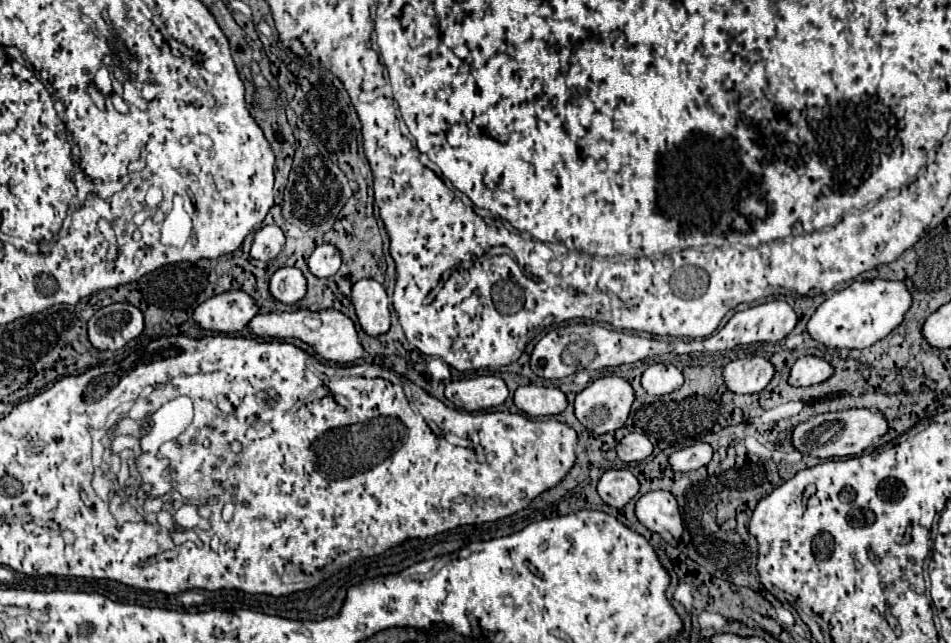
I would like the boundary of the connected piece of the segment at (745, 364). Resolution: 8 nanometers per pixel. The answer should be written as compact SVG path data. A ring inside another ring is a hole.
M763 356L735 360L723 368L723 380L727 388L735 394L761 392L765 390L765 386L771 382L773 376L775 376L775 366Z

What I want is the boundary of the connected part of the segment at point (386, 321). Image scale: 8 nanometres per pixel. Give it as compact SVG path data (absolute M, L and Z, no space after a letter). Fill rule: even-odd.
M363 278L353 284L351 290L353 306L361 328L369 336L379 336L391 328L391 310L387 290L371 278Z

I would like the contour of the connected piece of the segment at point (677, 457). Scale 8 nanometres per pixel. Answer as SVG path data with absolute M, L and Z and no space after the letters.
M697 442L689 448L677 450L669 456L669 464L675 472L691 472L701 466L707 466L713 458L713 448L707 442Z

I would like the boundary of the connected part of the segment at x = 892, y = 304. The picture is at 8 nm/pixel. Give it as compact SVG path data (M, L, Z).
M857 280L829 296L807 322L807 332L829 348L867 348L897 328L913 304L911 290L899 280Z

